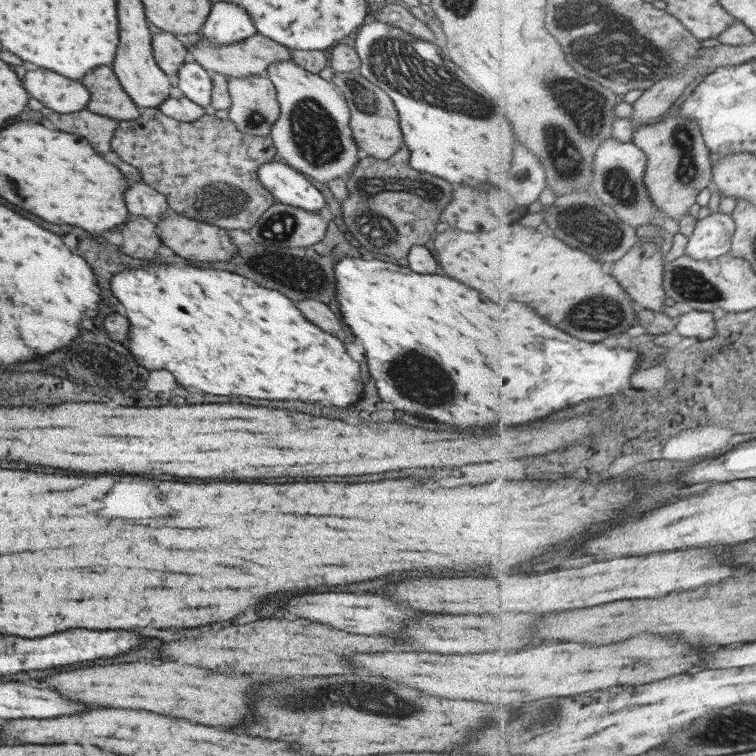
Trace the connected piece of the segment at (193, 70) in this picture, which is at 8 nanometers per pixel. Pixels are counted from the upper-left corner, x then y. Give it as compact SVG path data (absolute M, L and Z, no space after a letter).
M196 61L184 62L178 69L177 75L179 80L176 92L209 110L213 83L206 69Z

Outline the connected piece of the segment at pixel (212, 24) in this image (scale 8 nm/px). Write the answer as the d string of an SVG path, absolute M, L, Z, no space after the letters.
M226 1L212 3L211 12L199 32L201 39L218 44L232 44L255 35L257 28L254 21L240 7Z

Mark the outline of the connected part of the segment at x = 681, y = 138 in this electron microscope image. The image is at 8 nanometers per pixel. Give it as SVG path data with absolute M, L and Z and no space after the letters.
M678 111L676 115L666 116L658 122L635 127L632 140L649 155L645 181L652 200L666 216L679 223L699 202L701 192L711 186L715 177L712 151L705 141L701 124Z

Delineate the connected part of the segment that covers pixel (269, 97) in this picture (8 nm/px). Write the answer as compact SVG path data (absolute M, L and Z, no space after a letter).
M267 75L229 77L228 92L231 98L228 119L236 125L236 128L247 135L269 135L272 125L278 120L280 105L277 99L277 90L274 89L274 84Z

